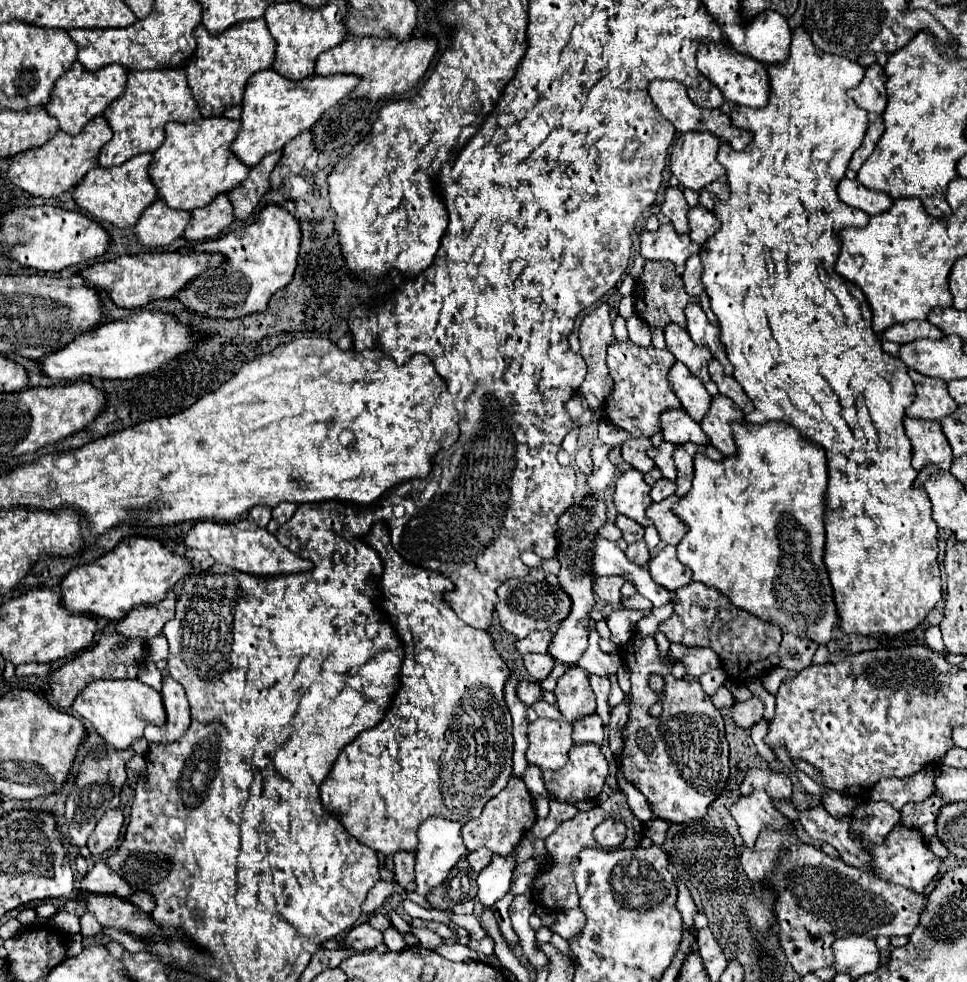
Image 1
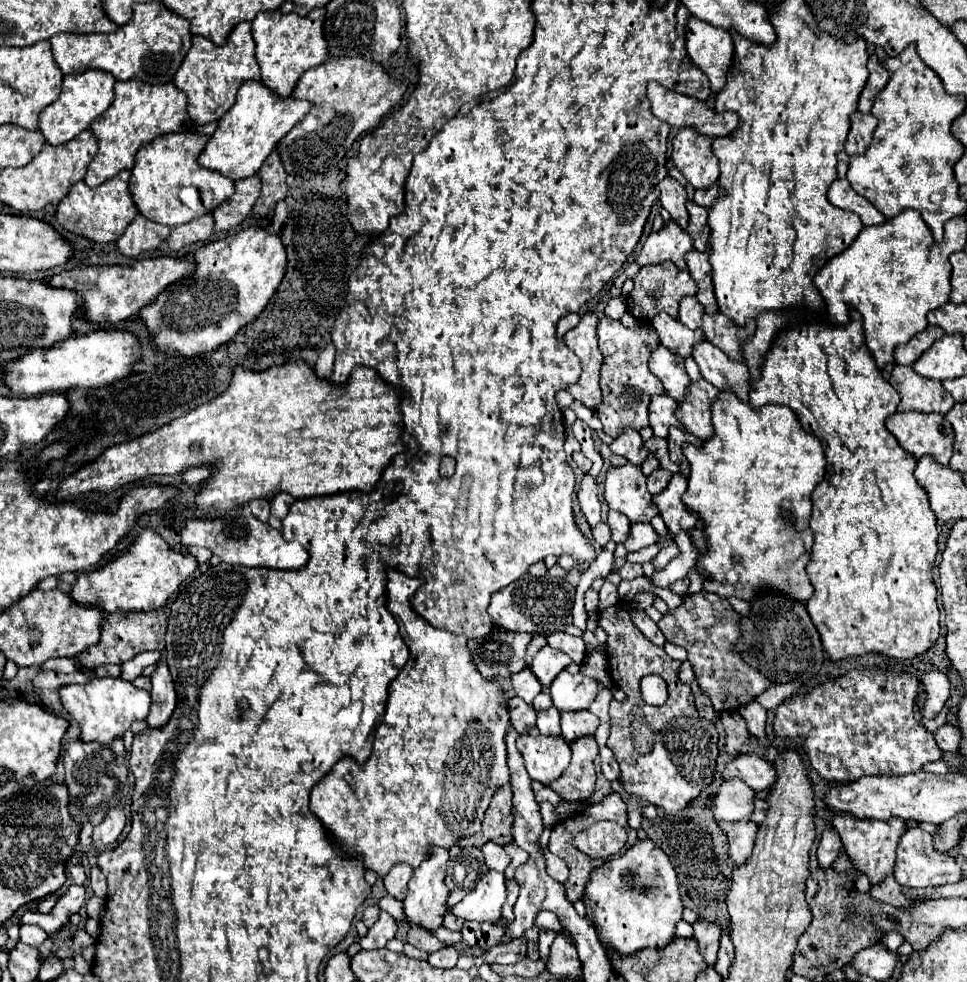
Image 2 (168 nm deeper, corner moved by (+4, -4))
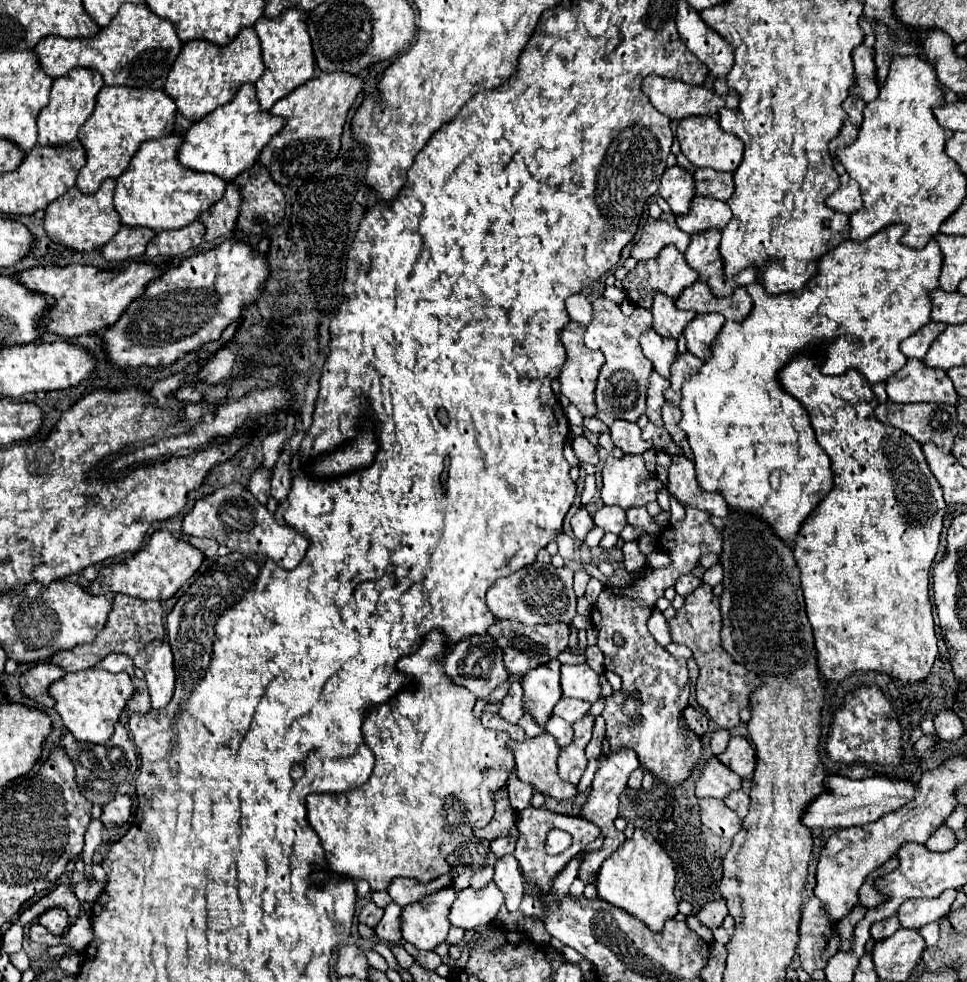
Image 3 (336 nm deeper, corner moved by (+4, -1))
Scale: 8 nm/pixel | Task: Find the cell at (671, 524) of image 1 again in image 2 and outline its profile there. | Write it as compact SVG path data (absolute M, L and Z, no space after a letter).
M677 472L673 474L669 488L653 496L653 504L657 506L659 516L663 518L673 538L677 538L681 532L689 532L697 524L697 516L689 516L689 512L685 512L685 506L681 504L681 496L685 490L687 490L687 480Z

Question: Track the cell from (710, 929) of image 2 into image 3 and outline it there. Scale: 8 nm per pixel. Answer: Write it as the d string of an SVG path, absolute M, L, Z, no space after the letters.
M715 899L715 901L709 901L705 903L699 911L697 911L697 917L703 925L707 925L711 931L717 929L717 925L721 925L723 917L727 915L727 907L725 907L725 899Z

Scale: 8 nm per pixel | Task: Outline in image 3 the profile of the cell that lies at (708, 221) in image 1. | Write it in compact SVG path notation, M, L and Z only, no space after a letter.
M697 195L691 203L689 213L677 217L677 225L689 235L707 231L711 227L717 227L719 231L723 231L725 225L731 221L731 217L733 217L731 209L725 201Z

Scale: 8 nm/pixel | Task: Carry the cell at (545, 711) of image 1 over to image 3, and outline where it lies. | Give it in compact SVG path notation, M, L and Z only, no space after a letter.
M553 715L549 719L549 725L545 727L545 731L551 733L557 739L559 747L567 747L573 741L573 729L571 729L571 725L567 721L561 721L561 717Z

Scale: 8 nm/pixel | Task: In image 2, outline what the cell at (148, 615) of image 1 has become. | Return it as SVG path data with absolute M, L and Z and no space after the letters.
M155 610L147 614L137 614L137 616L117 616L117 614L107 616L103 630L101 630L99 644L89 648L89 652L81 654L79 662L87 668L97 668L103 664L121 664L147 650L163 650L165 648L165 626L167 626L165 610Z

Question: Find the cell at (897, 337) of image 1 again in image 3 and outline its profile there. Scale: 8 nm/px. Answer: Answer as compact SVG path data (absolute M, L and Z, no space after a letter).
M929 321L927 325L923 325L917 333L913 333L911 337L907 337L905 341L901 341L901 351L905 353L905 357L915 357L915 359L923 359L927 349L931 347L931 343L937 339L939 333L945 331L945 323L935 323Z

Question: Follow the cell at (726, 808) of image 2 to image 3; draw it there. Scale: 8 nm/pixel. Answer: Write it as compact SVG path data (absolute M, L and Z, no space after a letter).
M711 757L703 769L699 771L699 779L695 783L697 797L717 797L725 799L729 793L741 789L741 777L725 767L717 757Z

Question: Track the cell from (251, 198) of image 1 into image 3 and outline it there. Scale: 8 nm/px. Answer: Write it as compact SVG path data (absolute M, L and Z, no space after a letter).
M227 183L223 197L197 217L205 225L203 239L213 241L217 237L229 235L235 229L239 205L241 205L241 197L237 197L237 189L233 189L233 183Z

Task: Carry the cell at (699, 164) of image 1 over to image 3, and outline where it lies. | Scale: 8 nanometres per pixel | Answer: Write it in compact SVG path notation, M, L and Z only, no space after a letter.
M717 115L685 117L677 127L677 139L681 143L683 155L691 161L695 169L711 167L717 171L735 171L743 159L743 141L733 133L721 129Z

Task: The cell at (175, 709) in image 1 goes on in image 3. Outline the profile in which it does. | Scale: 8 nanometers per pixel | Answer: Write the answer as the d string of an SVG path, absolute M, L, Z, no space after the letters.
M149 641L135 657L135 667L145 673L145 681L149 687L149 695L153 701L153 709L165 707L175 689L175 669L173 669L173 653L169 643L163 641Z

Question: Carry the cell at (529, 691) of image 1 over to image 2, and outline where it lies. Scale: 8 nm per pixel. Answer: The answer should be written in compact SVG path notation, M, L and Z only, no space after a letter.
M515 696L515 698L509 700L509 716L511 716L513 726L519 730L519 734L527 732L527 728L533 726L535 720L537 720L535 708L531 704L523 702L519 696Z

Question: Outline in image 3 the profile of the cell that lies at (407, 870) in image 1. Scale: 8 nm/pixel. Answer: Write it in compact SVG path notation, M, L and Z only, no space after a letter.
M451 871L451 873L441 875L441 877L437 877L437 879L429 881L429 883L425 883L425 885L415 883L413 879L399 877L399 879L395 879L395 881L389 885L389 889L387 889L387 891L389 891L389 895L393 897L393 901L395 901L395 903L399 903L401 907L407 907L407 905L411 905L411 903L421 901L425 895L437 893L437 891L445 889L447 885L453 885L455 877L457 877L457 873L455 873L455 871Z

